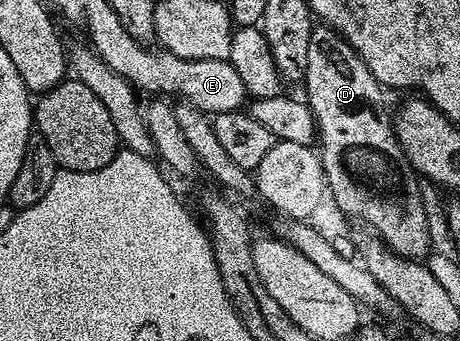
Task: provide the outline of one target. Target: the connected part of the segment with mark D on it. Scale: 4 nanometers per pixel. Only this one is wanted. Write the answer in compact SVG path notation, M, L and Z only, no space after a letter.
M317 23L313 26L313 34L311 35L311 43L307 47L307 67L305 68L305 79L303 82L305 94L304 100L307 102L309 109L313 113L313 121L317 124L317 136L315 138L316 144L321 144L319 148L319 156L321 159L321 166L325 172L325 183L327 186L328 196L333 197L333 201L346 213L349 217L358 217L361 221L366 221L371 228L374 229L376 236L380 238L384 244L388 245L393 252L398 253L400 257L412 257L414 259L425 259L425 256L430 256L431 248L429 243L427 216L423 209L423 199L420 198L419 177L415 172L409 160L405 158L405 152L401 150L401 144L397 142L397 135L394 126L380 113L381 109L381 93L383 94L383 87L375 79L375 75L371 75L371 71L367 67L367 63L363 63L363 59L355 50L347 43L347 39L341 34L336 33L335 30L329 28L324 23Z

